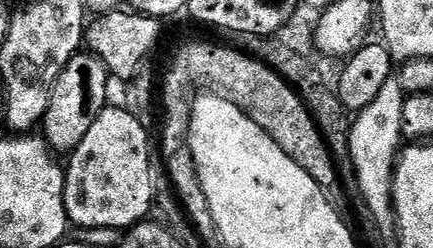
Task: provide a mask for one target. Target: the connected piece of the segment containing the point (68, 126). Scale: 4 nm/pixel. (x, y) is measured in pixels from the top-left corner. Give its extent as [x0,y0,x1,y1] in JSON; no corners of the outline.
[41,53,109,152]

